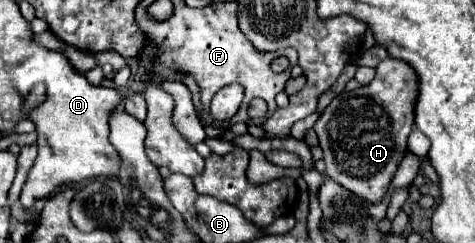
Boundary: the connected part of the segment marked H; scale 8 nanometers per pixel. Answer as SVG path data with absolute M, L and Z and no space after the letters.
M387 57L375 67L375 71L375 79L369 85L337 95L315 123L319 147L323 149L325 173L347 191L369 203L381 203L385 199L389 181L405 157L407 137L413 131L413 105L417 101L417 73L413 73L413 67L405 65L405 61Z

